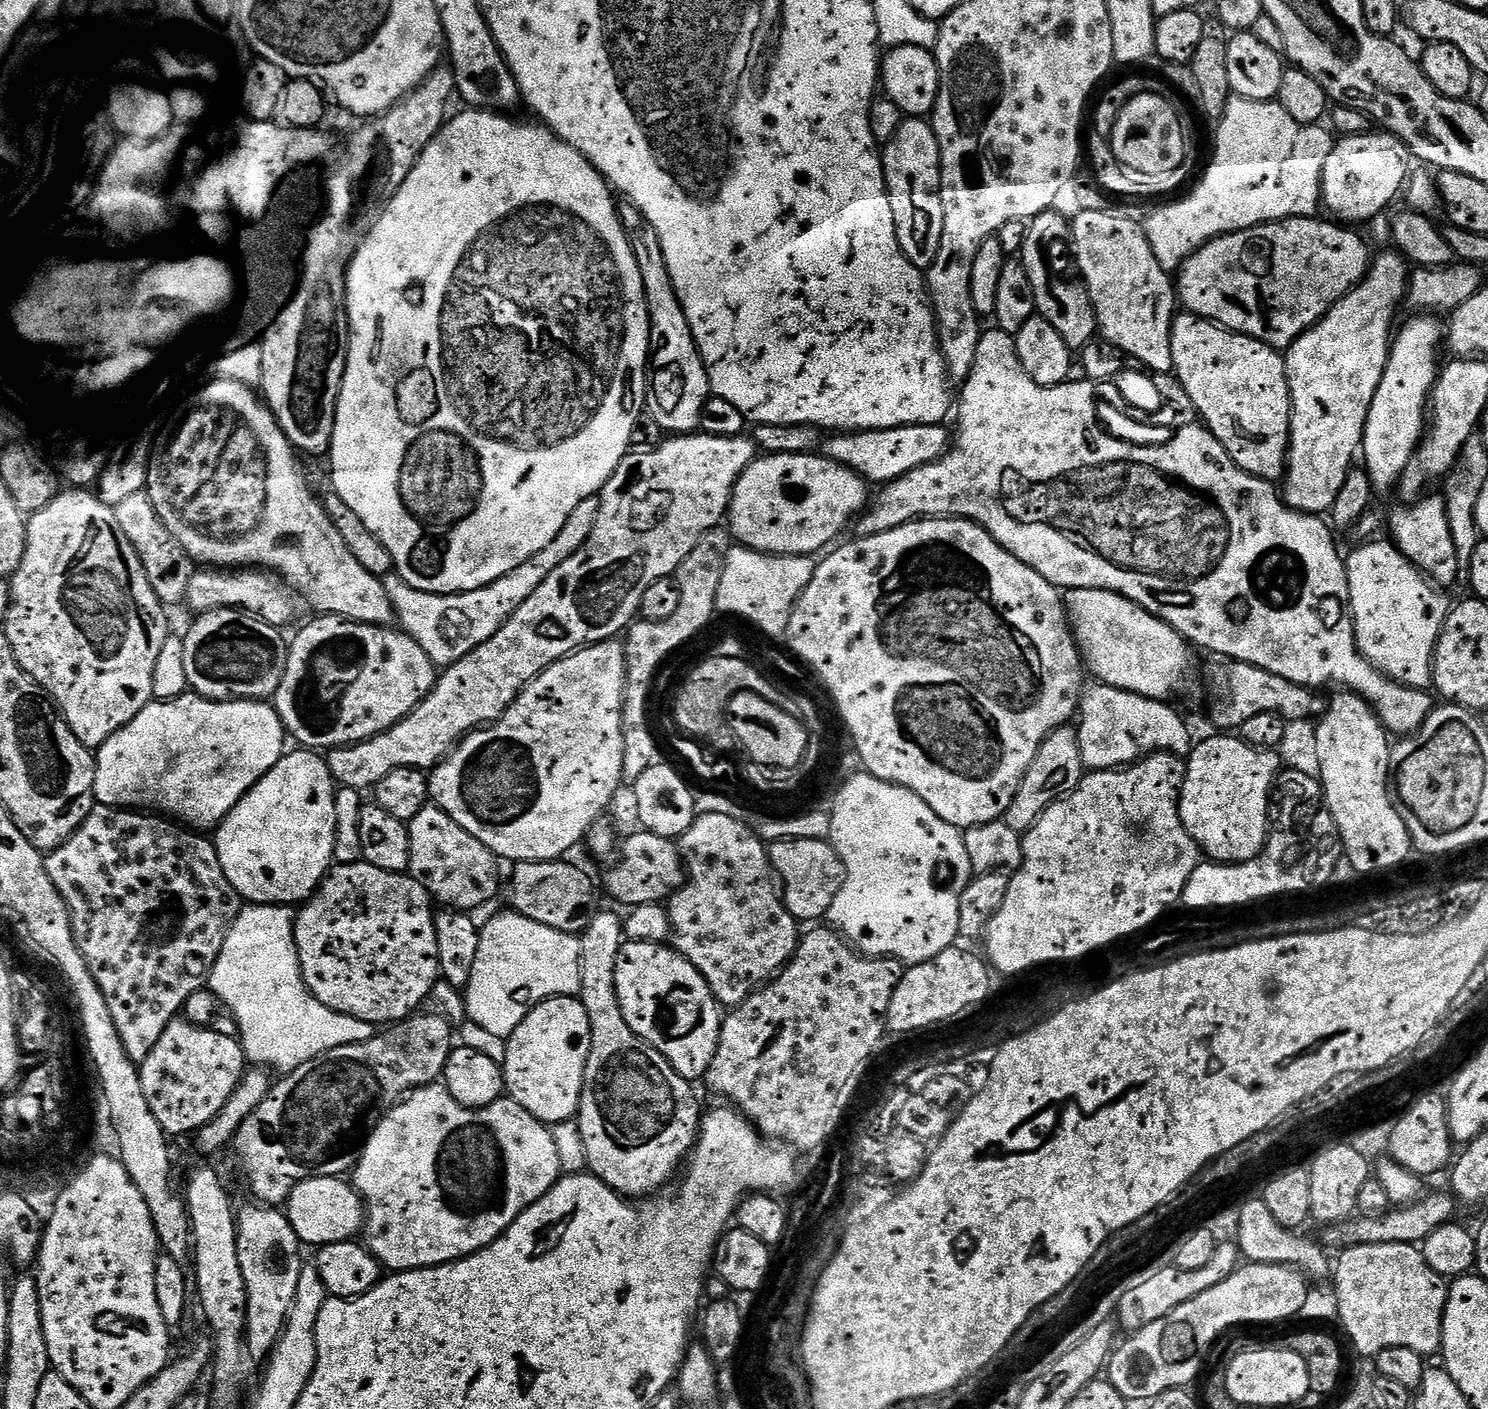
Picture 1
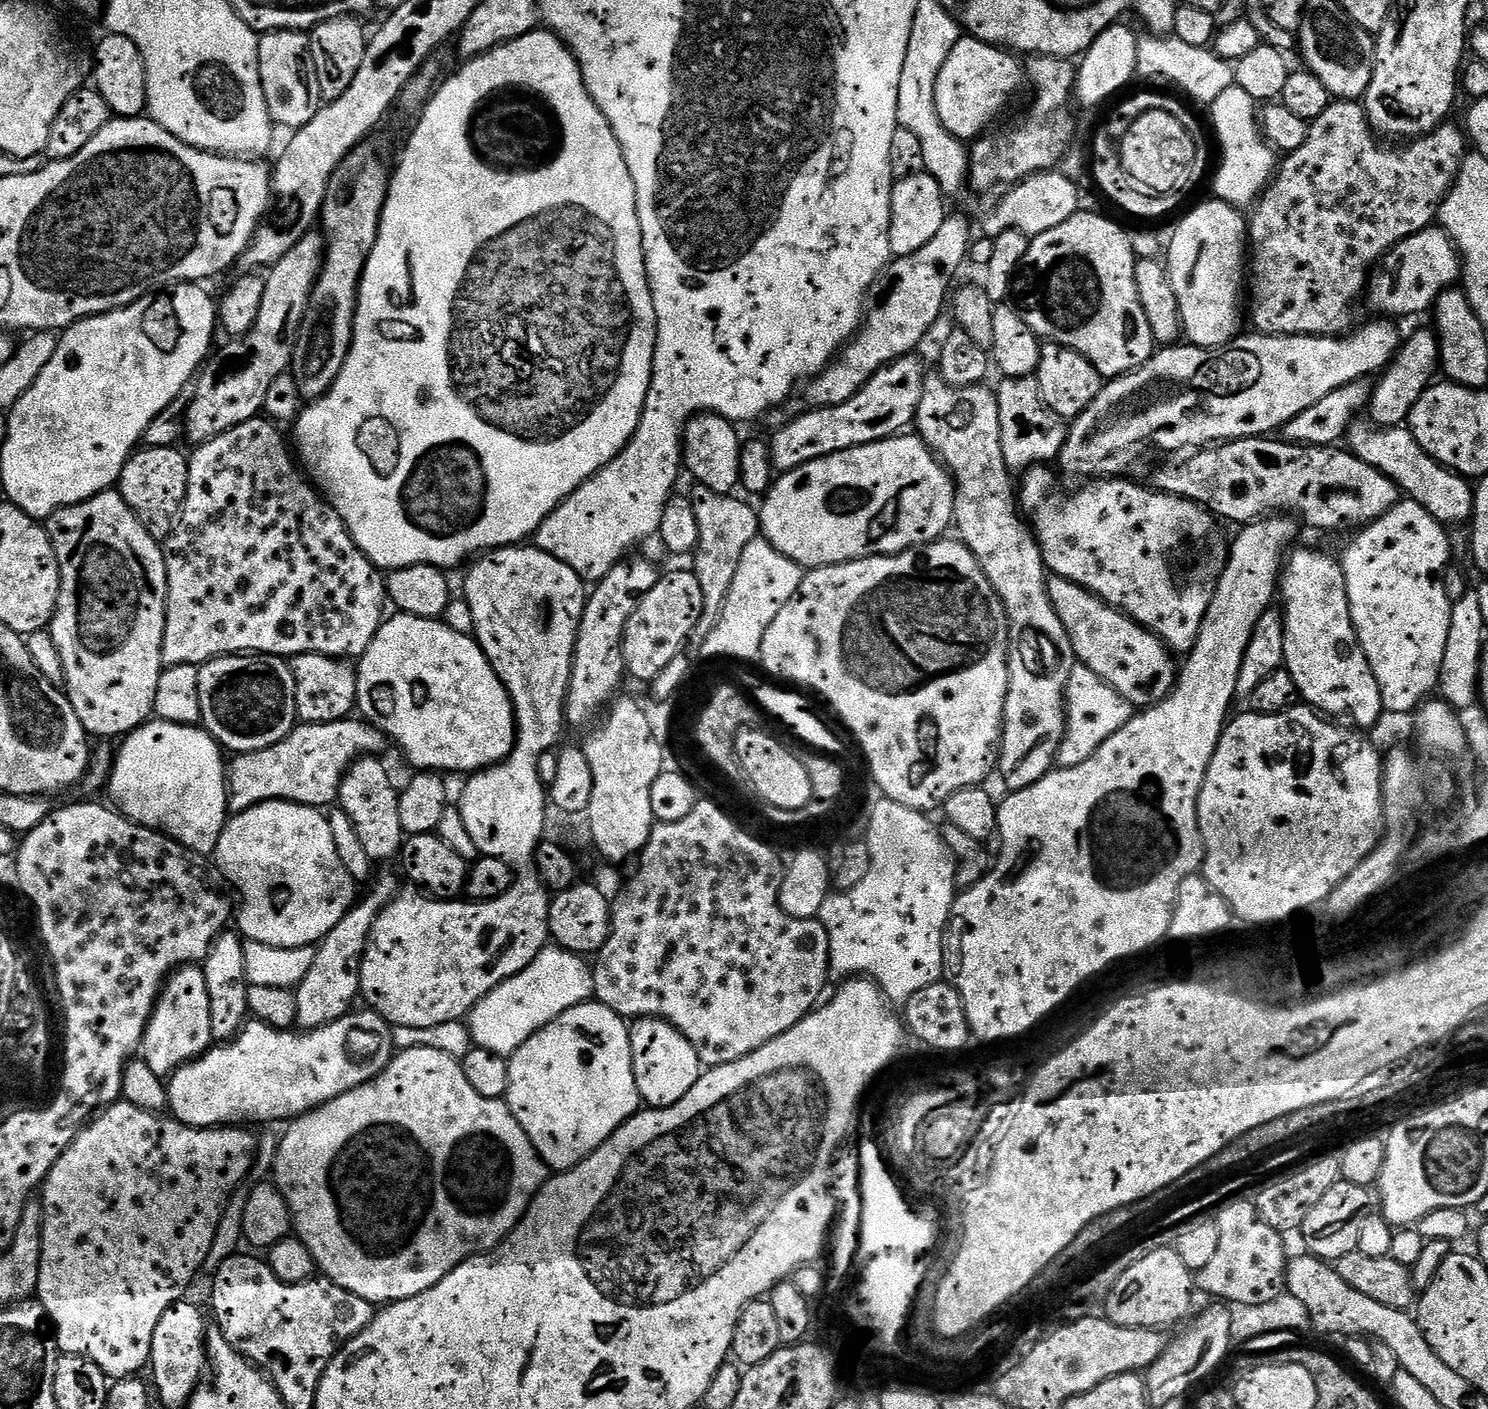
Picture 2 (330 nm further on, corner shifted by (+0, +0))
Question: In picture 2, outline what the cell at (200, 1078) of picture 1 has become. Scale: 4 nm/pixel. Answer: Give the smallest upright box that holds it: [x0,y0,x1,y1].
[146,966,213,1066]

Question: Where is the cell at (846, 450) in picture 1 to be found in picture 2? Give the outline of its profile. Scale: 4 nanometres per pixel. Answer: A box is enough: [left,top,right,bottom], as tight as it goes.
[1018,466,1230,654]

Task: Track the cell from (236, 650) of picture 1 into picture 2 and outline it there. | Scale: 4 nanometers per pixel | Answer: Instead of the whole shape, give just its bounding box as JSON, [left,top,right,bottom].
[198,654,298,753]

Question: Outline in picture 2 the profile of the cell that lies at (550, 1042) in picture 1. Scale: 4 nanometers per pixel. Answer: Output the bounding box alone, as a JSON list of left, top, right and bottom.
[506,1004,642,1173]

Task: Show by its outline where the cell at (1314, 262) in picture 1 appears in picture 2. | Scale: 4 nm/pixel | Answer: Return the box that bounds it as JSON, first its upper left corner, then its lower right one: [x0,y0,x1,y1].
[1370,226,1462,316]

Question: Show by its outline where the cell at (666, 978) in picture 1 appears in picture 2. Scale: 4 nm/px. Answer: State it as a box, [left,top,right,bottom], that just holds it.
[628,1016,702,1108]

